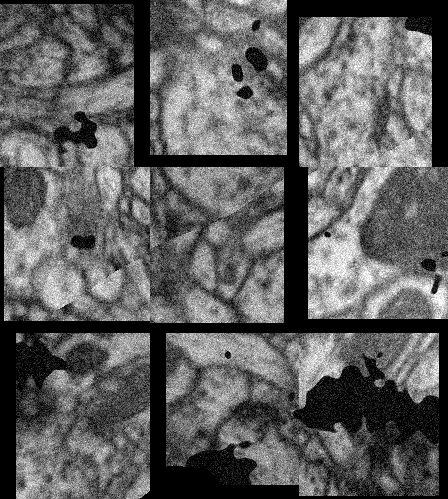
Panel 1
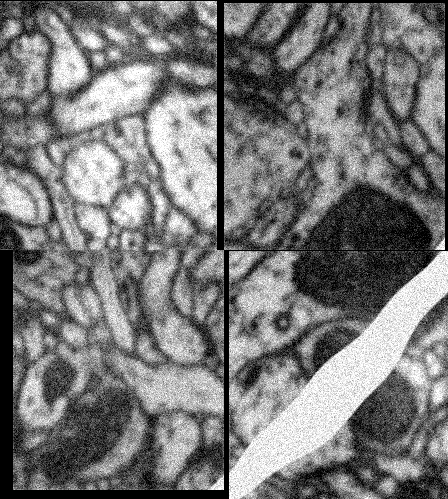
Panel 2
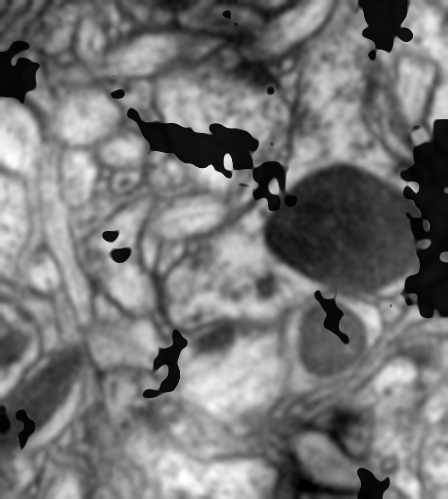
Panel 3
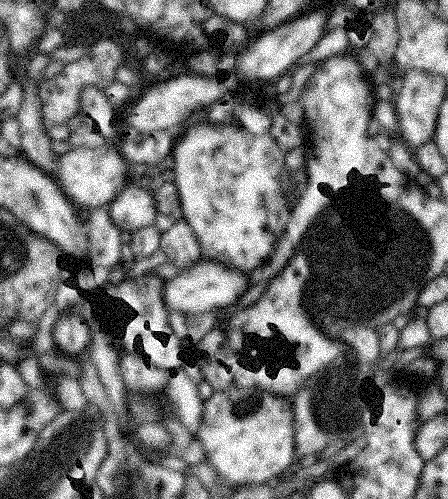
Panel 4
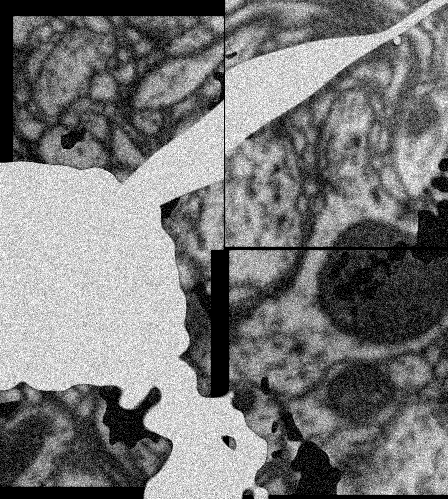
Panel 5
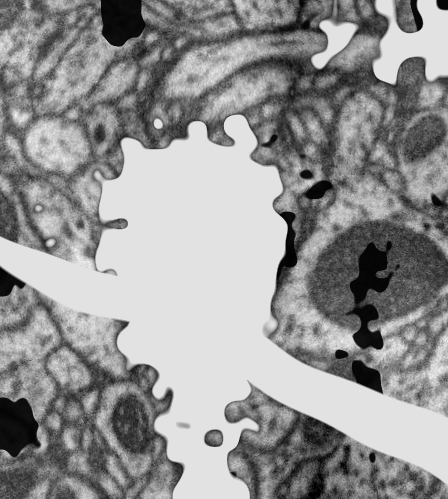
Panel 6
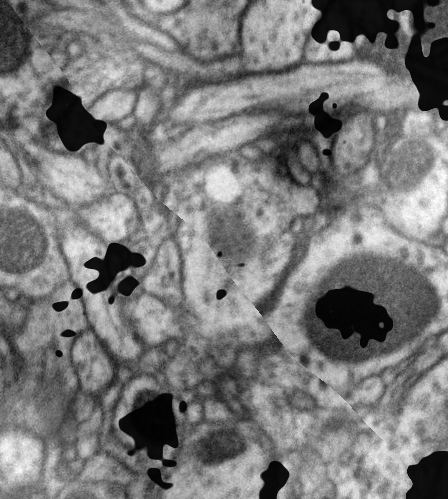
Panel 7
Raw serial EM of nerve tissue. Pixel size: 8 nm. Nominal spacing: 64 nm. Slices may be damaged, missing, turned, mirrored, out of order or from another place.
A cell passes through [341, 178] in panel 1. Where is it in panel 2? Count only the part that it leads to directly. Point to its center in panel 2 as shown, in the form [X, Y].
[273, 225]

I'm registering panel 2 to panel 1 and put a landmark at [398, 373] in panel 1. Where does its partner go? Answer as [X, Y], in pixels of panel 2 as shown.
[416, 437]

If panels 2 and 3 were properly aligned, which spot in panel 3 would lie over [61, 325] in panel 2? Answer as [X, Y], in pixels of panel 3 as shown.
[14, 294]

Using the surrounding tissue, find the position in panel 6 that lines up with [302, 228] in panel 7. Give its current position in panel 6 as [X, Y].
[310, 203]

